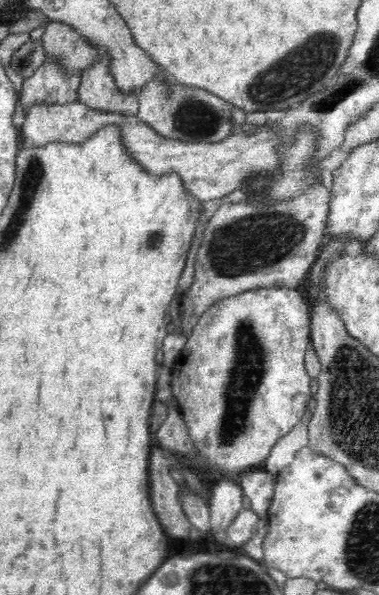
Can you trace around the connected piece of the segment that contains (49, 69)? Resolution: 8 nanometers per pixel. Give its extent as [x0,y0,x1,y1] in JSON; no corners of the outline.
[19,21,139,116]

